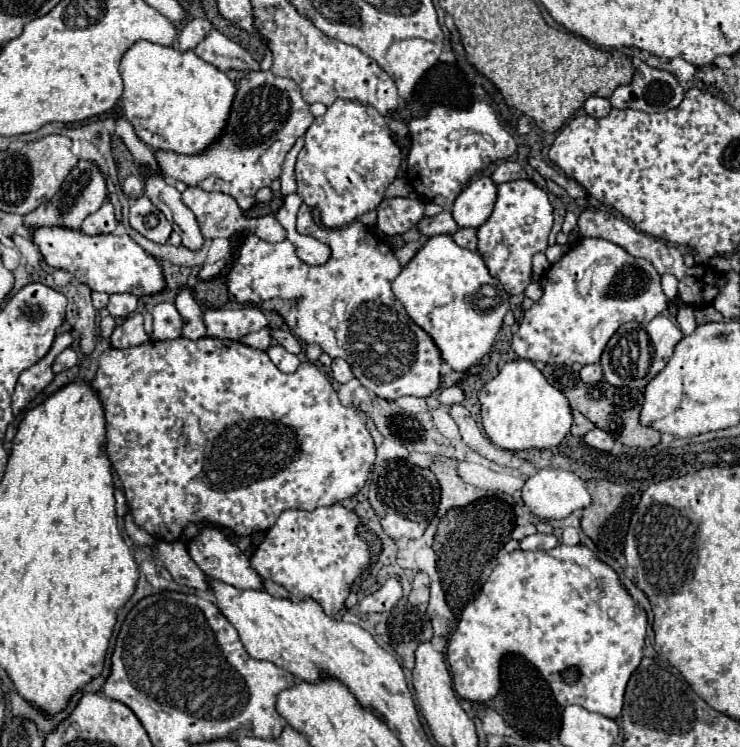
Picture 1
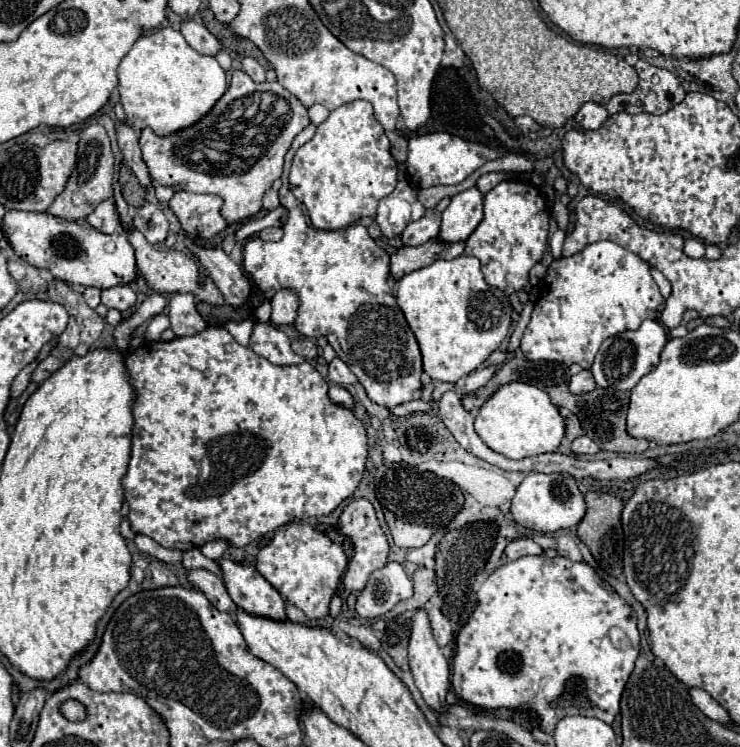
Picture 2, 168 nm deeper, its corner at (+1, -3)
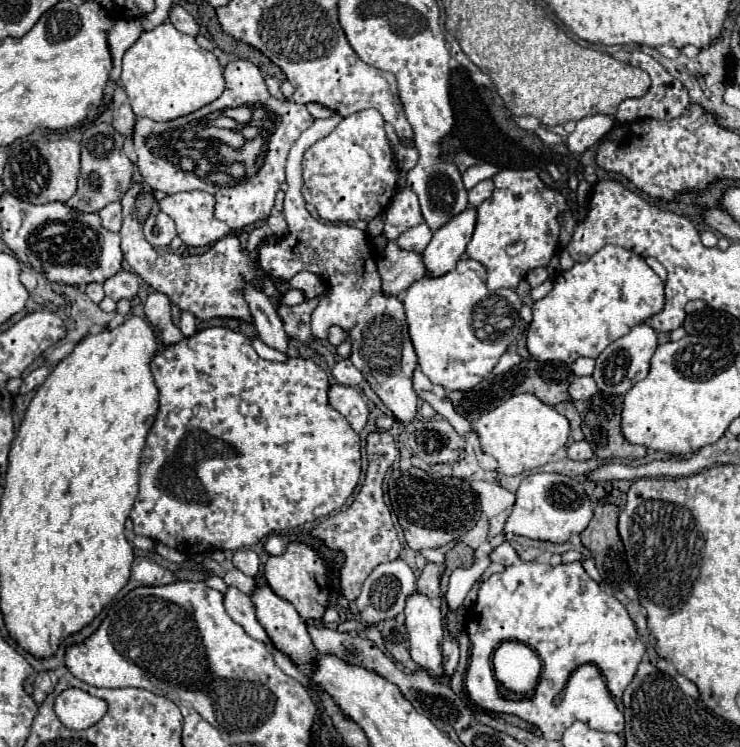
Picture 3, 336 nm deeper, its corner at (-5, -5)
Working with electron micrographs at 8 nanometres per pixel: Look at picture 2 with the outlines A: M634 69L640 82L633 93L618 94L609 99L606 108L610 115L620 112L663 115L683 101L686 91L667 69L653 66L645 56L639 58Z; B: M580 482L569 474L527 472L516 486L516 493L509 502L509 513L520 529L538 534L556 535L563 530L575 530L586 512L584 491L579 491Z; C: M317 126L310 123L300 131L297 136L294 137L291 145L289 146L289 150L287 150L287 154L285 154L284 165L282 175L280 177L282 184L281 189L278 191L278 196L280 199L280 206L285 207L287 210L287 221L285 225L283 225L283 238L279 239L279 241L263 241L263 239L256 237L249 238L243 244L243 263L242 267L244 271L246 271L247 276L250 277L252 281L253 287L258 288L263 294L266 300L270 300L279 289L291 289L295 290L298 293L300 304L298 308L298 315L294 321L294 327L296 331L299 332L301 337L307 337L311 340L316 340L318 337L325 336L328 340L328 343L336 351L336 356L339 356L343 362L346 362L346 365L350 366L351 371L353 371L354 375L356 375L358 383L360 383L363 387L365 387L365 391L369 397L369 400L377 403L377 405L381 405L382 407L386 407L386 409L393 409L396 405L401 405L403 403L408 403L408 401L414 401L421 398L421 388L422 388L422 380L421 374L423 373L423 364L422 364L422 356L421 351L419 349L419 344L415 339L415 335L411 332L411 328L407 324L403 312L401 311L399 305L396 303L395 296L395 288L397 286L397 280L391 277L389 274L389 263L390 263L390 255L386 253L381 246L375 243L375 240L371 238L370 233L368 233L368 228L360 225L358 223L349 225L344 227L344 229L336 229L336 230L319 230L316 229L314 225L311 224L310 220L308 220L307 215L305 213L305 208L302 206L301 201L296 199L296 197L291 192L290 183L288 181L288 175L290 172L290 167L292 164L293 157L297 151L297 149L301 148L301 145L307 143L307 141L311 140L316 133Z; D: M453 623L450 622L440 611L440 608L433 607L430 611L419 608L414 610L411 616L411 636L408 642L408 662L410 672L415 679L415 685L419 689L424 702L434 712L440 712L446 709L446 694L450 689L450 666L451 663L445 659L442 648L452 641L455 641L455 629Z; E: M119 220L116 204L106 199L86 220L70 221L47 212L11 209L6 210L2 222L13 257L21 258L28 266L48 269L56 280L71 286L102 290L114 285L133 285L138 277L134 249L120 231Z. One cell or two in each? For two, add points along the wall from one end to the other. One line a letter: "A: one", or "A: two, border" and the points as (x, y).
A: one
B: one
C: one
D: two, border (428, 611), (427, 616), (433, 638), (441, 648)
E: two, border (85, 220), (101, 232), (112, 233), (119, 230)

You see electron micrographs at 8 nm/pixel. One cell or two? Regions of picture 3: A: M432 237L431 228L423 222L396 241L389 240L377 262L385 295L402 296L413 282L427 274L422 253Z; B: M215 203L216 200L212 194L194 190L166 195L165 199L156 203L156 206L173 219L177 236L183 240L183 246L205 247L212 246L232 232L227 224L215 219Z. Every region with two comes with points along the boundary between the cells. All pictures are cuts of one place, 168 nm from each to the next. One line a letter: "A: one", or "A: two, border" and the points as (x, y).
A: two, border (396, 241), (402, 248), (414, 250), (421, 254)
B: one

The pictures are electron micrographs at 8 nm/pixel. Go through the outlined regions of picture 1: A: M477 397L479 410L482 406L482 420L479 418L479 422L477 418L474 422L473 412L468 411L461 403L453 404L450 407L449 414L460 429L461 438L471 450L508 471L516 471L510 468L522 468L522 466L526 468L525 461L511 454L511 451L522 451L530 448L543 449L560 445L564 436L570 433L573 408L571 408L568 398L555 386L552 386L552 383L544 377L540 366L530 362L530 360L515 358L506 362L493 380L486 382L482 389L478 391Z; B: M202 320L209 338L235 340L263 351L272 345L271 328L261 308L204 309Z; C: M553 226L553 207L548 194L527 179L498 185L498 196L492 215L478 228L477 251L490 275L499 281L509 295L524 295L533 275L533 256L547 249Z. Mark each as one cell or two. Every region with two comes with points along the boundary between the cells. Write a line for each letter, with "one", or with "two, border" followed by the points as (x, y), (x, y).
A: two, border (479, 421), (479, 426), (484, 434), (494, 444), (510, 451)
B: two, border (268, 327), (266, 326), (247, 333), (239, 340)
C: one

